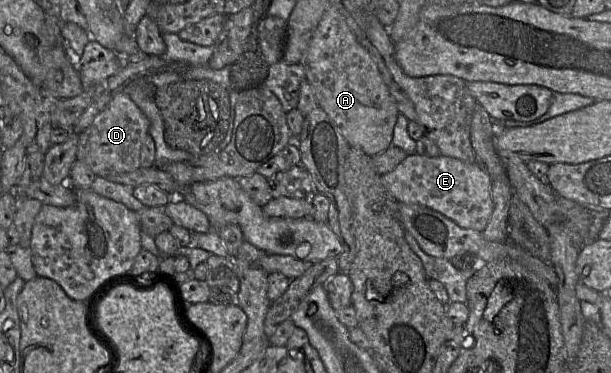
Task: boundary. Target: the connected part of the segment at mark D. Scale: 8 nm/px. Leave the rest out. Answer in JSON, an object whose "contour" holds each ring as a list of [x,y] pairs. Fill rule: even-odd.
{"contour":[[[124,91],[116,93],[93,123],[78,135],[77,159],[85,162],[97,177],[131,172],[140,167],[141,146],[149,134],[150,120]]]}

